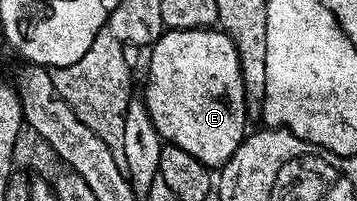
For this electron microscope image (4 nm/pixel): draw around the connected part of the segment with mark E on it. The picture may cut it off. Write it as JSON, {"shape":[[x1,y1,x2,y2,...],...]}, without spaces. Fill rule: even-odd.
{"shape":[[219,27,169,29,156,40,149,53,152,54,148,57,148,86,142,93,142,100,150,111,150,119,154,119,154,127,161,142,182,147,182,151,190,151,190,155,194,155,198,163,209,167,223,167,244,141,244,125,248,121,242,71,234,43]]}

